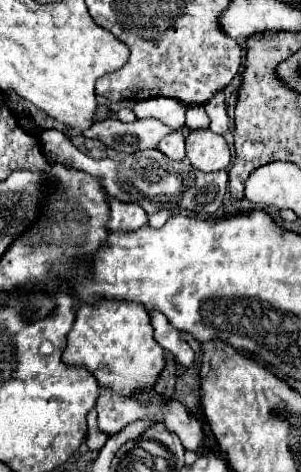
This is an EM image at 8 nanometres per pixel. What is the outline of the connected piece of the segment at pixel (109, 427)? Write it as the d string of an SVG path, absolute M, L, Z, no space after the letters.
M101 388L101 394L99 394L95 410L97 410L99 430L103 434L107 434L107 436L113 436L113 434L121 432L131 422L151 420L151 422L157 422L157 424L165 424L167 430L175 432L181 438L185 450L193 450L193 452L199 454L205 448L203 432L201 432L201 422L179 400L175 400L171 396L165 396L165 394L157 392L155 388L145 388L145 390L139 390L137 394L131 394L131 396L121 396L115 390Z

